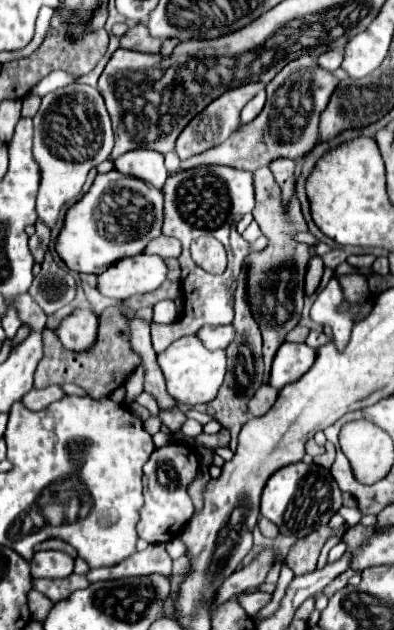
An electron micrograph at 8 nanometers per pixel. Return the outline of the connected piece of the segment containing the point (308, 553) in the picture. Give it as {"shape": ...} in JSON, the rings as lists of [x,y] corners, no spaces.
{"shape":[[[320,526],[318,530],[314,530],[314,532],[308,534],[306,538],[298,540],[296,544],[292,544],[292,548],[290,548],[288,556],[286,556],[288,566],[294,570],[296,576],[306,574],[306,572],[310,572],[310,570],[316,570],[316,568],[312,568],[312,566],[316,564],[316,560],[318,560],[318,556],[320,556],[320,550],[322,550],[324,542],[328,540],[328,536],[332,536],[332,534],[342,534],[342,532],[344,532],[344,528],[340,528],[340,530],[330,530],[328,526]]]}

